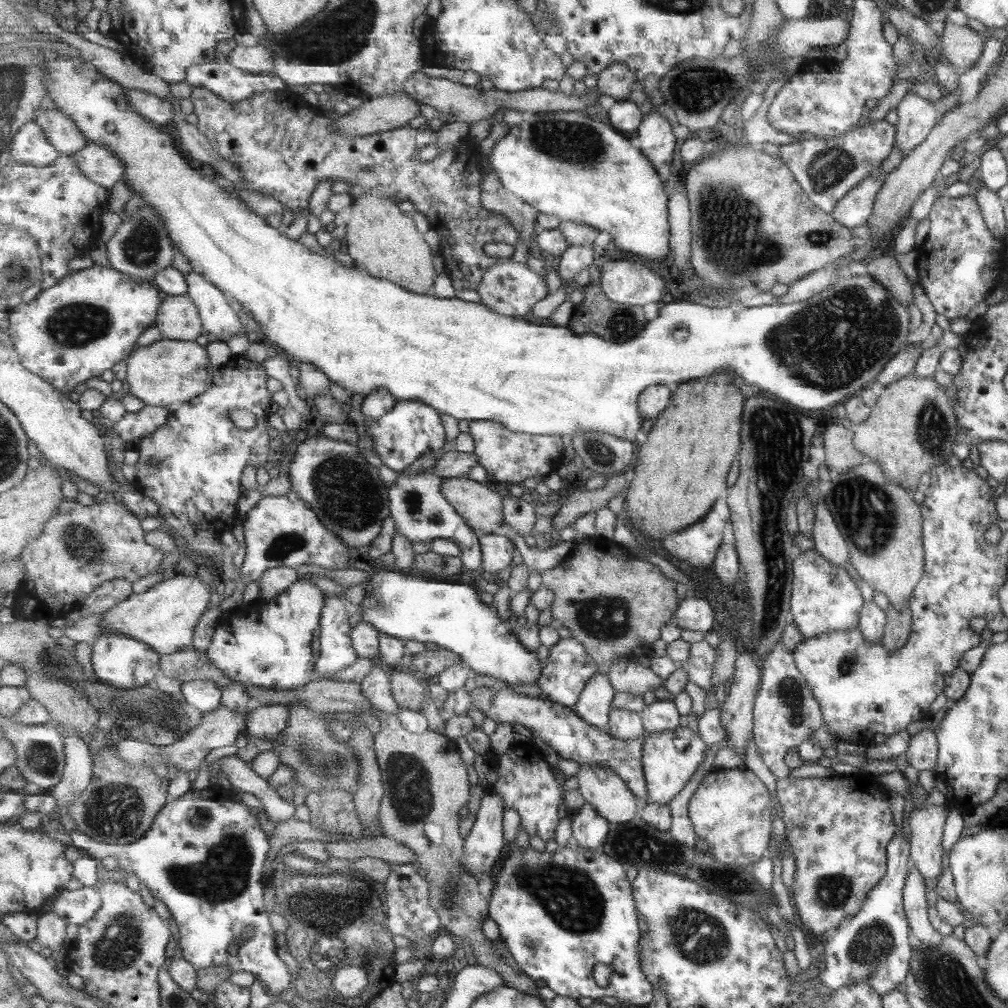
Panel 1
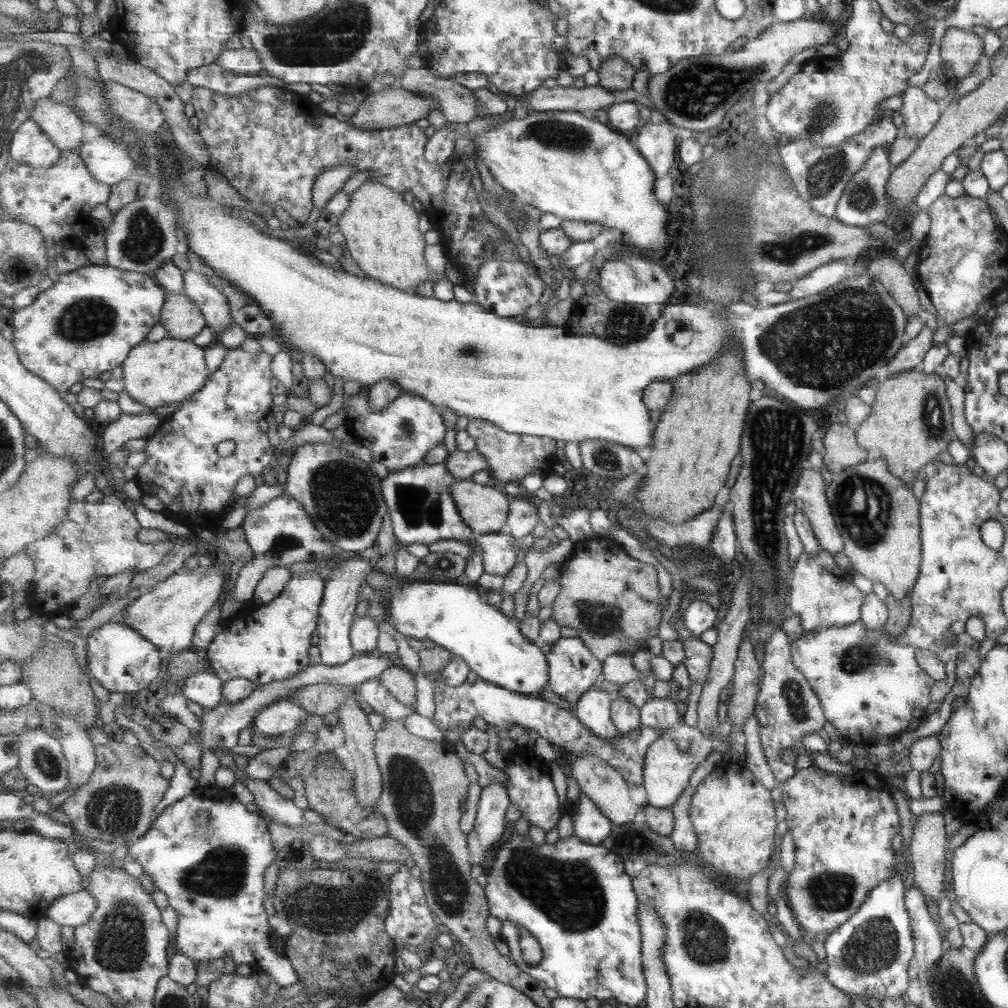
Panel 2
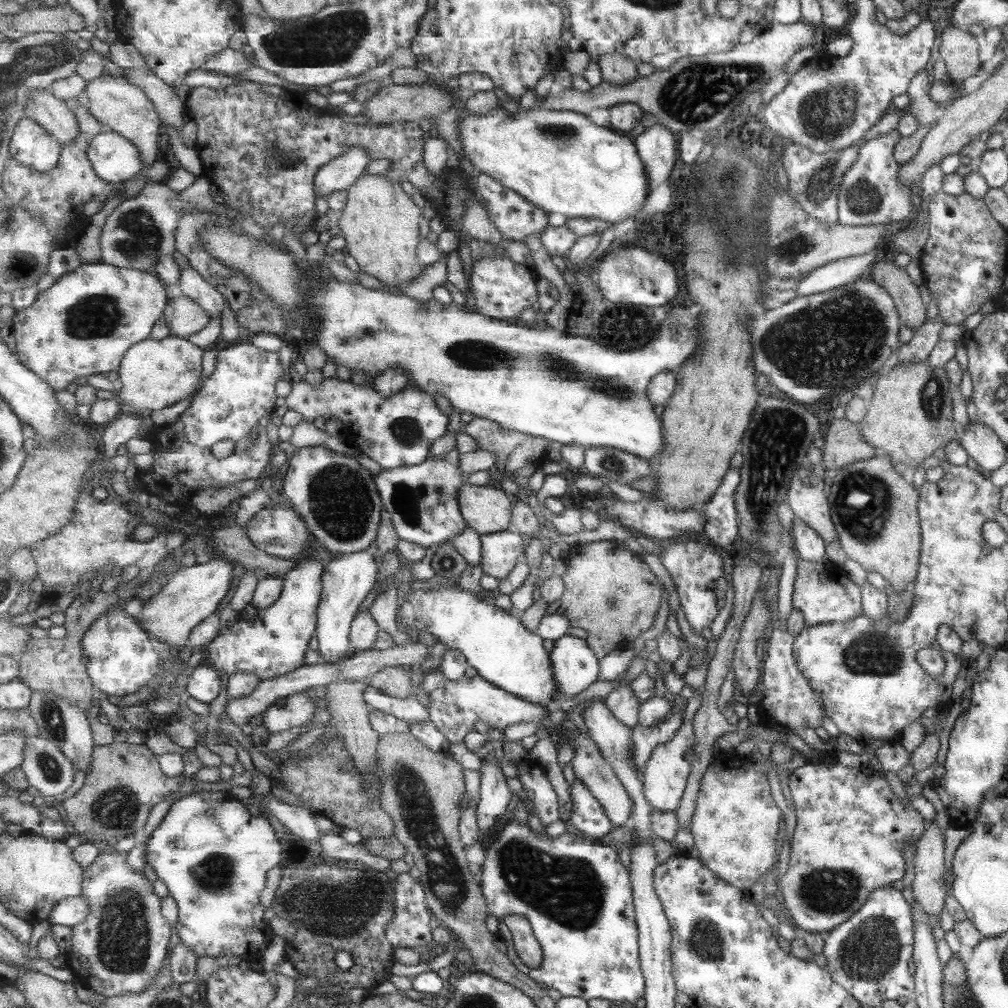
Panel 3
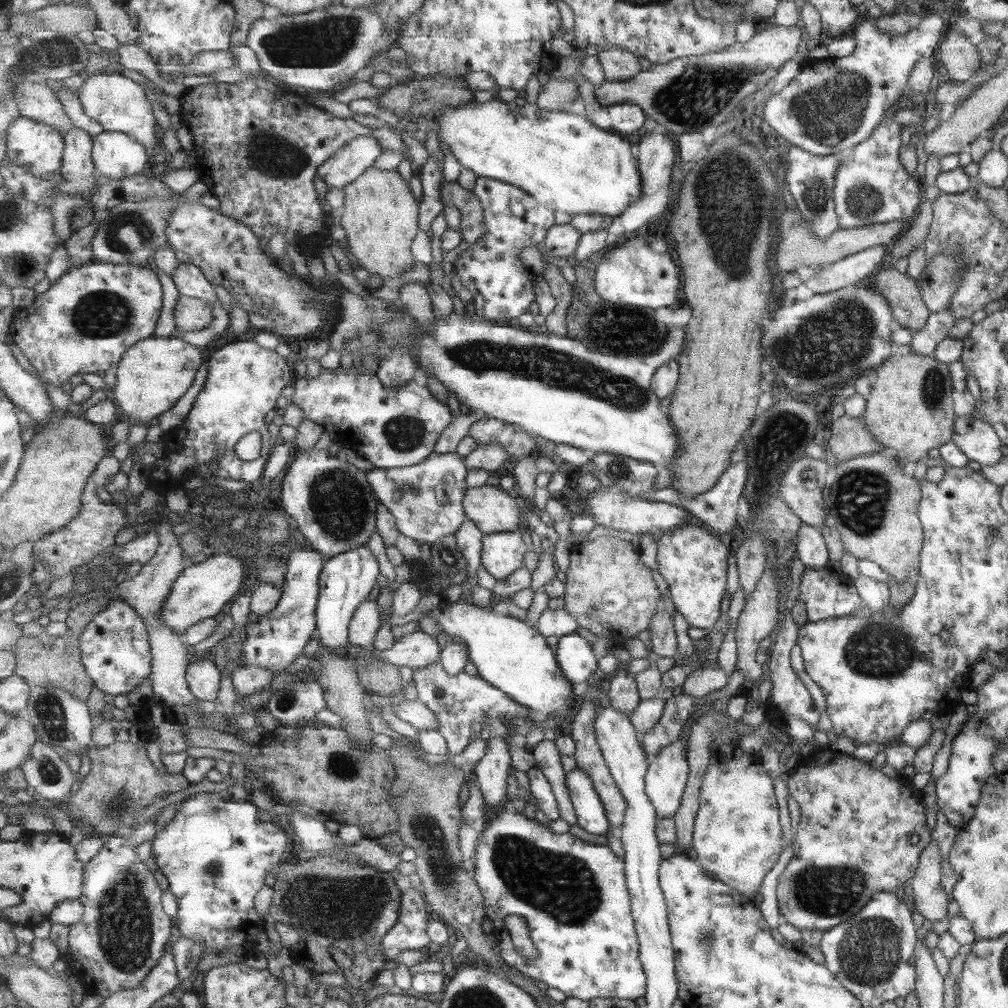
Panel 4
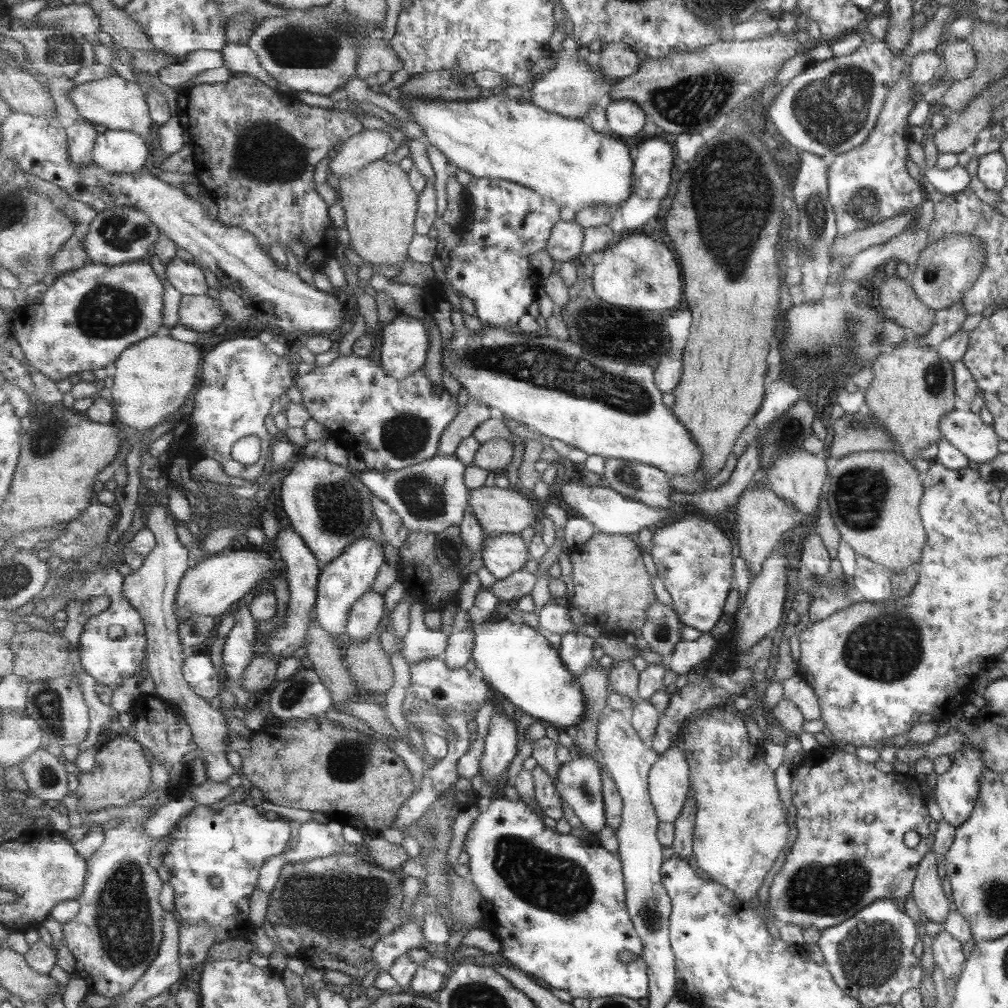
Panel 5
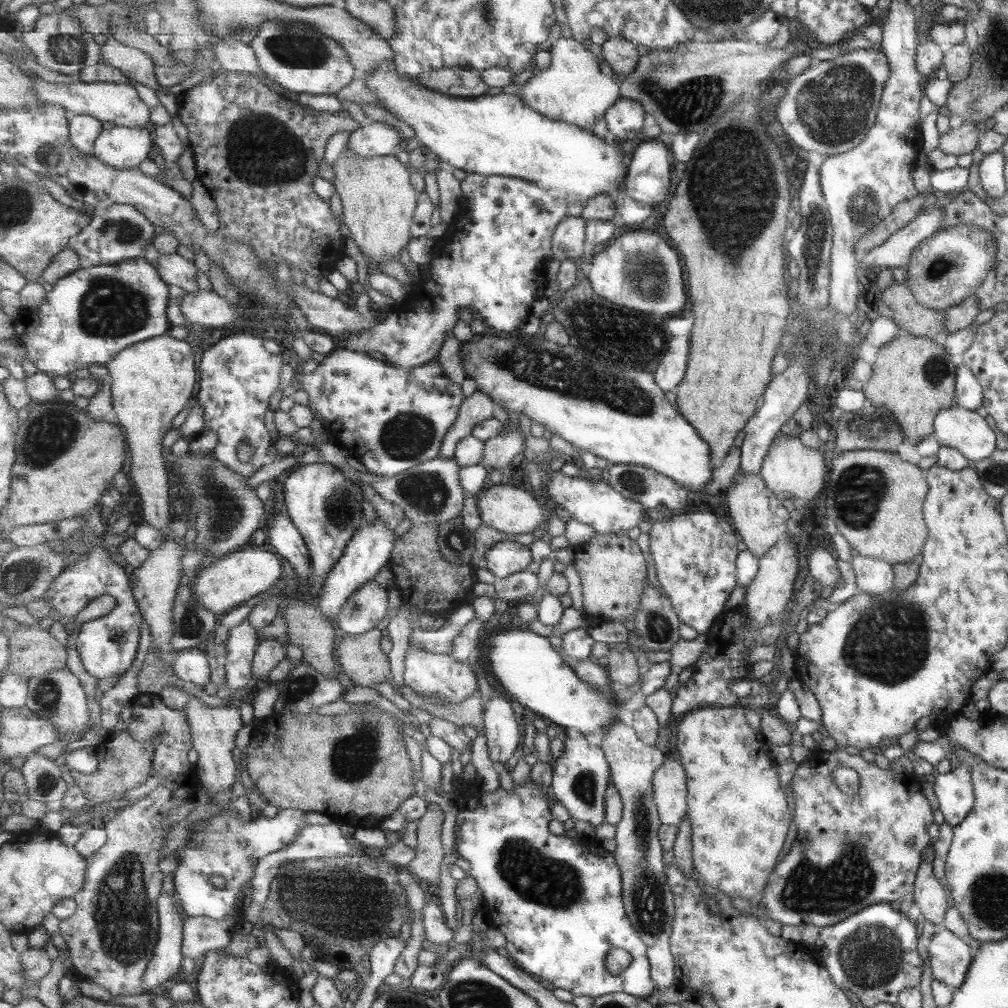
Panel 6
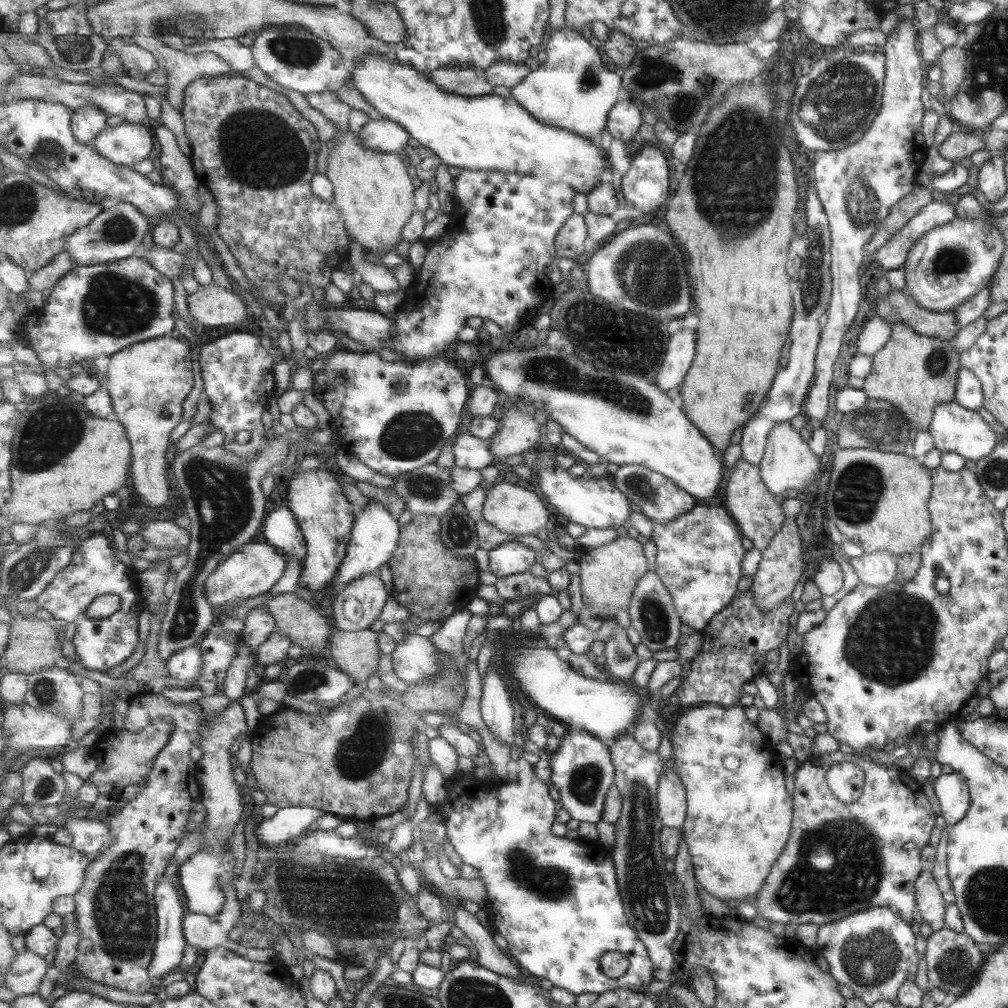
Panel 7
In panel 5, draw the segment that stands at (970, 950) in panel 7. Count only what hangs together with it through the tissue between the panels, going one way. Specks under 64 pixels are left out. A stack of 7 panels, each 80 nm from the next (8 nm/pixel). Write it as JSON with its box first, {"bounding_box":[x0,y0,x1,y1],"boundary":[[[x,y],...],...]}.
{"bounding_box":[932,931,966,983],"boundary":[[[940,931],[932,941],[933,966],[941,970],[945,983],[954,982],[955,979],[949,979],[953,977],[958,980],[966,962],[962,954],[963,946],[944,931]]]}

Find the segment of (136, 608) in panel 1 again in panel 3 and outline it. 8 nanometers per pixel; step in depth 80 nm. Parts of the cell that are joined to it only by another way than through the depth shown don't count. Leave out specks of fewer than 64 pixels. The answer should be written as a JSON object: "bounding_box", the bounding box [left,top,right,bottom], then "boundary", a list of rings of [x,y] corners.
{"bounding_box":[138,559,233,652],"boundary":[[[215,559],[207,563],[189,567],[178,567],[169,576],[168,583],[161,587],[161,592],[142,604],[138,622],[147,632],[154,634],[159,642],[177,646],[187,652],[191,633],[203,620],[211,618],[219,610],[221,600],[233,582],[233,568],[225,559]]]}

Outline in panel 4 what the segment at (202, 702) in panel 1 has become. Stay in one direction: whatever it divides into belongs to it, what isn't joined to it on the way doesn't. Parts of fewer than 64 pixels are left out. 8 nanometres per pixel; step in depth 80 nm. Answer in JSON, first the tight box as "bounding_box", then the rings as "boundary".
{"bounding_box":[186,657,223,701],"boundary":[[[206,657],[193,659],[188,666],[186,675],[191,692],[197,699],[217,701],[223,676],[214,661],[206,659]]]}

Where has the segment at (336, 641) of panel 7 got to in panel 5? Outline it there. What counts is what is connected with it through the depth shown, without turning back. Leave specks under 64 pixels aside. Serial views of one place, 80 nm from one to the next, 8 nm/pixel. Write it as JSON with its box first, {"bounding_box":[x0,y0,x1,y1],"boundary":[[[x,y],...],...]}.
{"bounding_box":[343,609,394,694],"boundary":[[[388,609],[381,620],[379,630],[367,641],[350,641],[343,649],[356,684],[365,692],[386,694],[394,685],[392,656],[382,645],[380,636],[390,624]]]}

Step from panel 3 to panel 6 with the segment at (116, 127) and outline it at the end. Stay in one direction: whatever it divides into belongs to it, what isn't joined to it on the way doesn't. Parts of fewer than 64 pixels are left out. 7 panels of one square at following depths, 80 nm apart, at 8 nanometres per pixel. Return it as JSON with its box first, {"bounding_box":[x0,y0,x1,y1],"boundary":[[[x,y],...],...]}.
{"bounding_box":[33,76,151,128],"boundary":[[[33,76],[34,86],[39,95],[39,100],[45,104],[58,105],[67,110],[71,115],[89,115],[101,122],[114,122],[115,126],[127,128],[147,128],[151,108],[141,100],[137,90],[129,83],[95,81],[86,83],[78,78],[71,84],[49,83]]]}

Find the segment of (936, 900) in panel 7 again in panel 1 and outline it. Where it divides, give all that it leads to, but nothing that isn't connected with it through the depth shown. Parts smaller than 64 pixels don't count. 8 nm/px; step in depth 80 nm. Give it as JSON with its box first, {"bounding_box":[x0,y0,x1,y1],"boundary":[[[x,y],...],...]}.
{"bounding_box":[909,804,947,879],"boundary":[[[930,804],[909,813],[910,862],[924,879],[937,876],[941,870],[943,824],[947,811],[943,805]]]}

